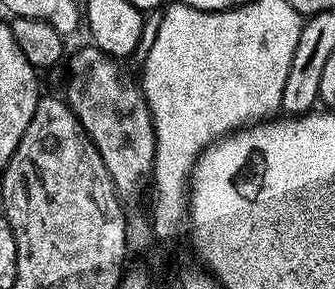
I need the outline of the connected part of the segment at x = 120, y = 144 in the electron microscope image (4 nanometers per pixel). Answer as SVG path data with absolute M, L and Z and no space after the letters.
M88 48L81 49L73 58L71 58L72 56L68 58L68 61L70 60L69 78L65 81L63 100L79 119L79 123L85 129L85 134L95 143L95 147L111 175L117 196L126 202L133 201L140 195L141 189L148 190L151 185L156 149L156 133L153 130L152 115L149 113L140 84L134 78L132 81L121 70L122 62L118 58L108 57L101 49Z

